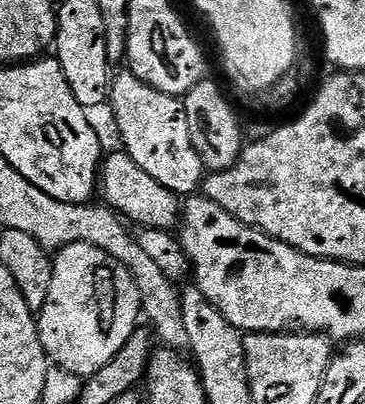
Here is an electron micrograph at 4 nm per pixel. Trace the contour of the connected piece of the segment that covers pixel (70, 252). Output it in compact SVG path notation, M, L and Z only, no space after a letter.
M85 242L55 251L50 296L38 312L40 339L49 363L81 379L90 378L122 352L141 318L140 293L130 272L118 260Z

